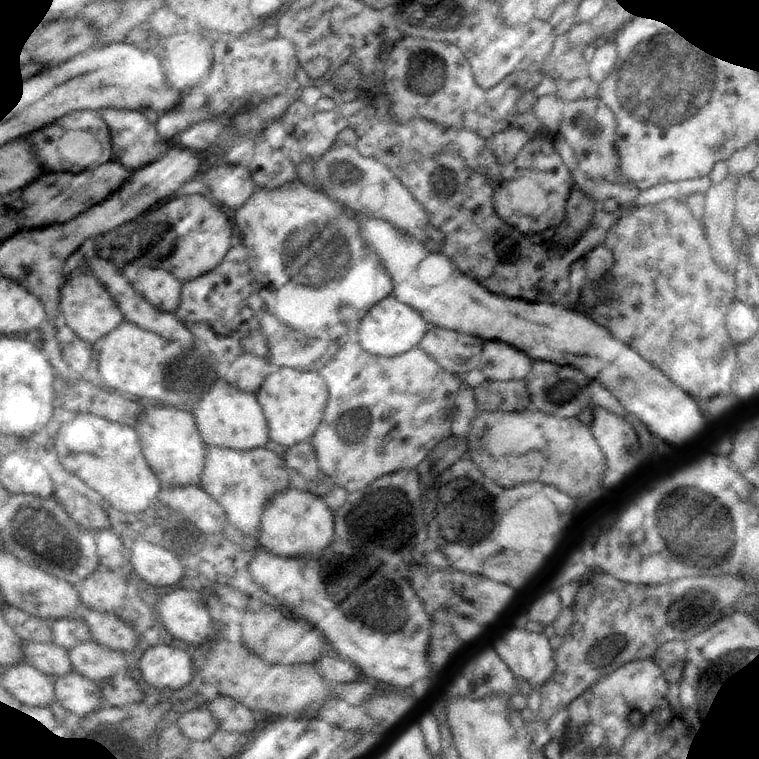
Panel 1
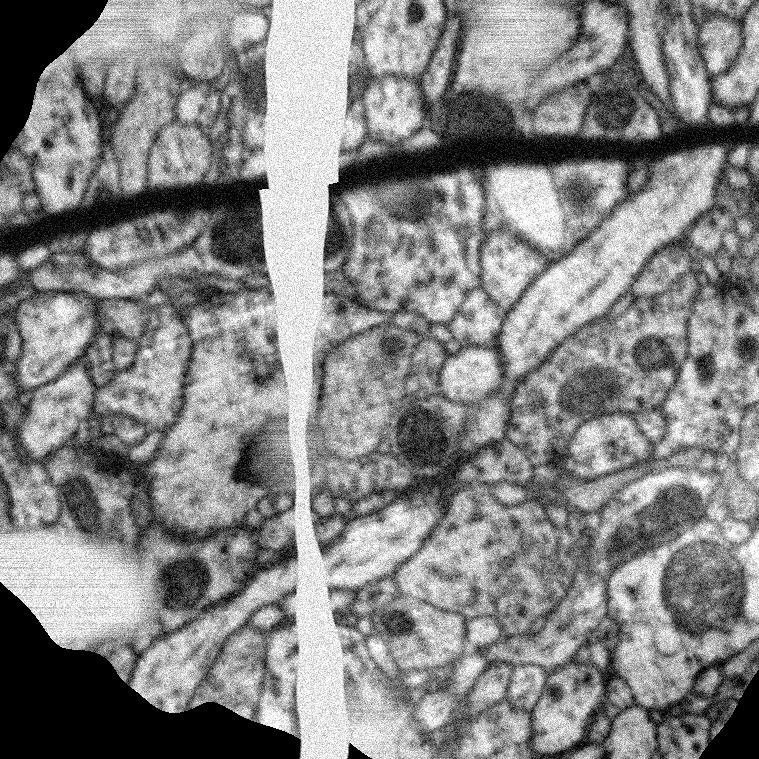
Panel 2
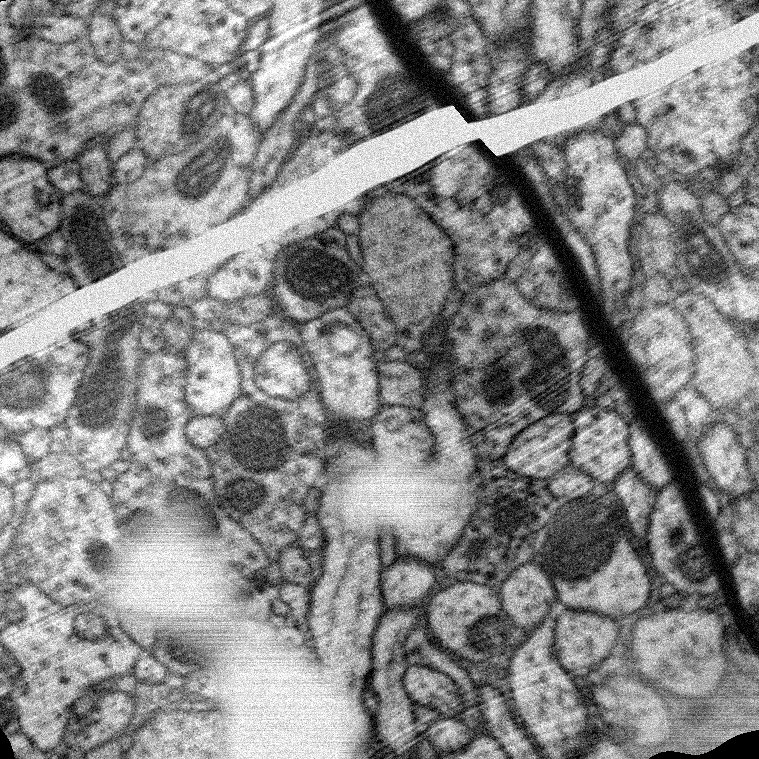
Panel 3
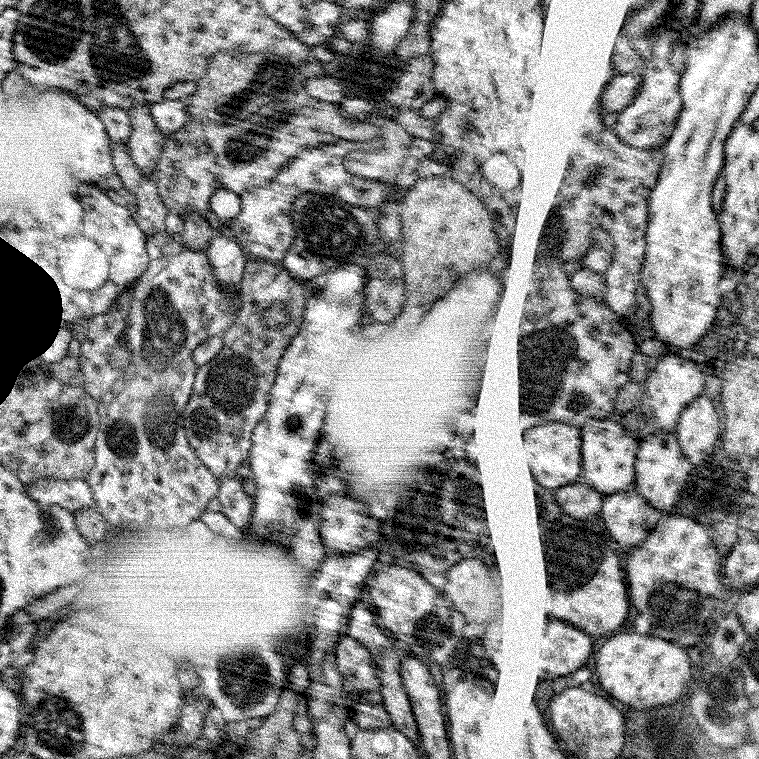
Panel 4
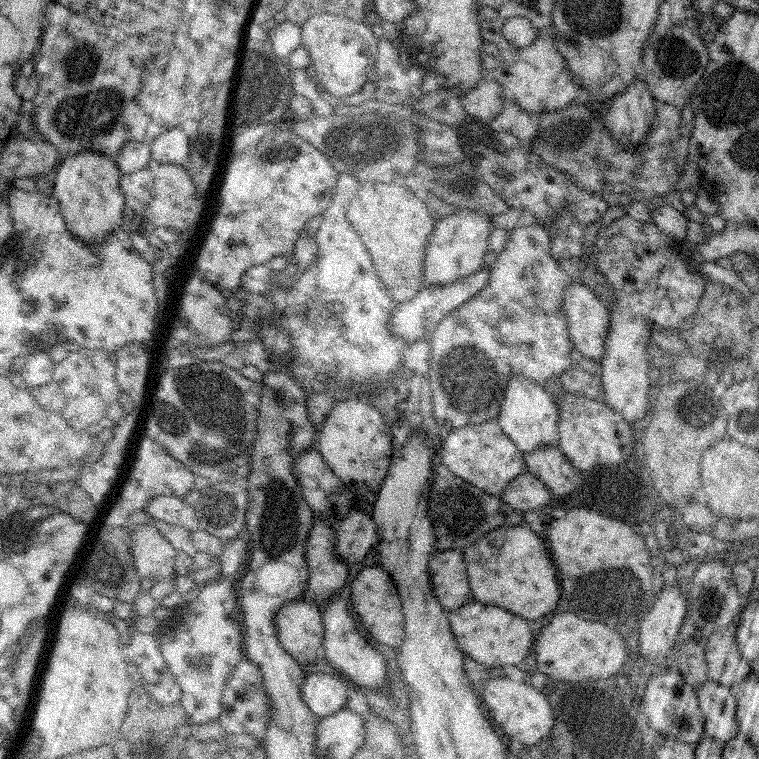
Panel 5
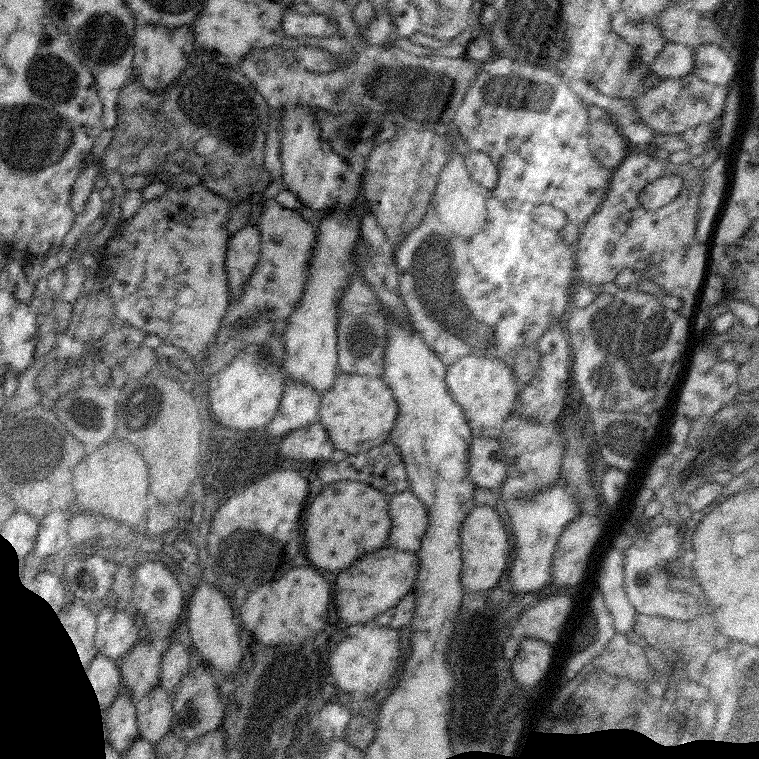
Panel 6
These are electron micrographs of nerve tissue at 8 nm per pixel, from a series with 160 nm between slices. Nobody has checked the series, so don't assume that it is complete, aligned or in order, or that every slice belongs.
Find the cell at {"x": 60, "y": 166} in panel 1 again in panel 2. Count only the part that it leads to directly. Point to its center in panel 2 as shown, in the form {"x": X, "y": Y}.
{"x": 720, "y": 38}

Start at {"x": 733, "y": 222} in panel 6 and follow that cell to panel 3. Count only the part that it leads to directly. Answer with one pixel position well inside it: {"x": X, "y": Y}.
{"x": 19, "y": 373}

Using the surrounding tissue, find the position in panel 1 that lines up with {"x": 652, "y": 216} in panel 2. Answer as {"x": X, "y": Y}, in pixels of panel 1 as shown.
{"x": 317, "y": 186}

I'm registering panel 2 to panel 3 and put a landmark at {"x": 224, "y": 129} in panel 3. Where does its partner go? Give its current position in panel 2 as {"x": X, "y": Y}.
{"x": 401, "y": 581}

